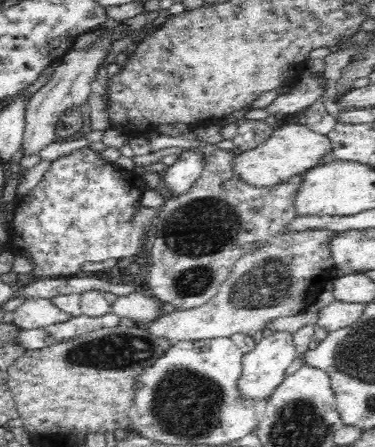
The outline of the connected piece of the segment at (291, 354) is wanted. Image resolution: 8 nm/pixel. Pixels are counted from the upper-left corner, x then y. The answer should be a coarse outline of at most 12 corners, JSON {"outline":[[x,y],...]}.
{"outline":[[271,329],[242,356],[241,393],[265,402],[299,356]]}

